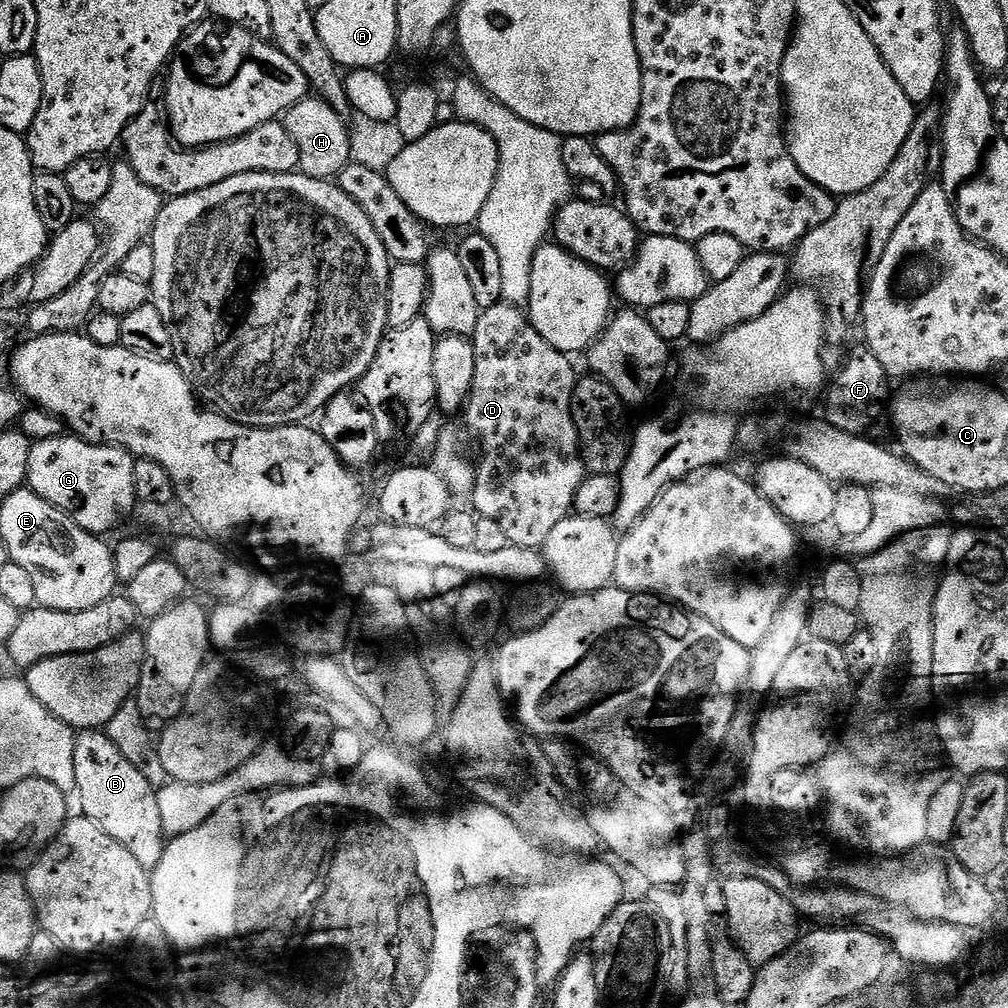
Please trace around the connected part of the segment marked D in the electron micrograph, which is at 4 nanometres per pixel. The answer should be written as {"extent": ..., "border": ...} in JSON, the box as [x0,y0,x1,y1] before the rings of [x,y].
{"extent":[462,302,586,549],"border":[[[501,302],[483,309],[478,318],[478,326],[470,339],[474,346],[474,358],[476,359],[474,386],[470,386],[470,394],[463,406],[462,417],[464,416],[465,422],[476,431],[476,436],[480,439],[480,448],[484,451],[480,456],[480,465],[476,464],[474,468],[476,472],[473,498],[475,513],[477,517],[485,516],[492,519],[504,531],[510,544],[523,548],[543,549],[546,537],[550,535],[550,530],[554,530],[554,526],[558,526],[558,522],[562,522],[573,511],[578,486],[586,475],[584,459],[580,457],[578,430],[574,426],[574,418],[572,417],[572,395],[576,389],[578,372],[572,369],[572,364],[568,361],[571,359],[565,353],[554,350],[554,346],[550,346],[550,342],[546,342],[546,338],[542,338],[542,334],[538,334],[538,330],[534,330],[527,311],[515,304]]]}

